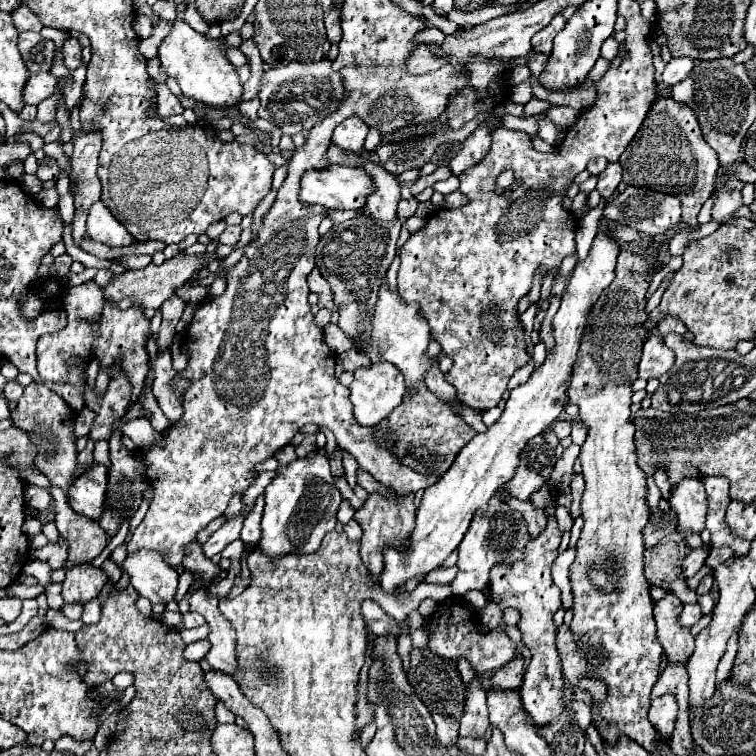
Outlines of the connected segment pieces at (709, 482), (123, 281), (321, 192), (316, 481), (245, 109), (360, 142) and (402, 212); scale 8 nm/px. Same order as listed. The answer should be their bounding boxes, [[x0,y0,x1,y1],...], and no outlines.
[[702,477,736,547],[104,255,216,309],[300,165,374,209],[258,453,342,557],[238,97,260,121],[332,117,368,153],[398,197,418,219]]

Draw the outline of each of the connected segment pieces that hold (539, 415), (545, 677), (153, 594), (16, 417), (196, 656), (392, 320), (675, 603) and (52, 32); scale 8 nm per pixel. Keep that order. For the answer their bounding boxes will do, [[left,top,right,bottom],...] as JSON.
[[380,229,618,593],[490,507,566,727],[120,549,178,603],[12,381,76,489],[184,643,210,661],[358,277,432,387],[654,593,694,661],[40,27,68,55]]

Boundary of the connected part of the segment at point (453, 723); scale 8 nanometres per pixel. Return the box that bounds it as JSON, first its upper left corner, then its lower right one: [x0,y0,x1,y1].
[430,711,458,745]

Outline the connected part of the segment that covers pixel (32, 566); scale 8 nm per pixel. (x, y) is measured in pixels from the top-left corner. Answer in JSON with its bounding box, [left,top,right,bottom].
[22,561,52,588]

